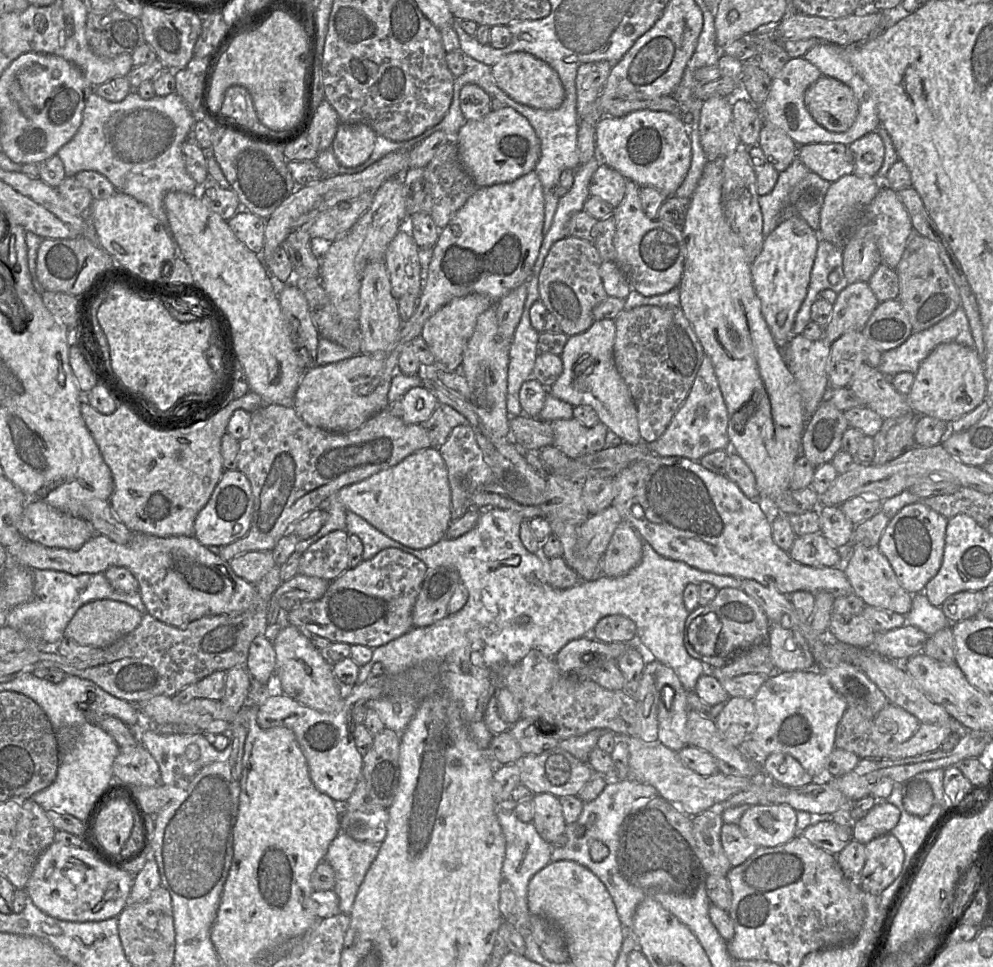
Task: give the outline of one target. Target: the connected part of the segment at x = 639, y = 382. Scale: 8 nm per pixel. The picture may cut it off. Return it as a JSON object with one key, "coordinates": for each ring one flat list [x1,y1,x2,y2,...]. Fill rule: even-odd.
{"coordinates":[[637,306,623,309,615,318,616,336,614,361,637,408,638,426,642,441,652,443,667,429,673,416,684,403,701,366,704,349,680,307]]}

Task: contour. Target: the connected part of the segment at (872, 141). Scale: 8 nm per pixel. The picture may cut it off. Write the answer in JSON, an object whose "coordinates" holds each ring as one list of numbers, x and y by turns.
{"coordinates":[[870,132,849,146,853,158,853,173,860,177,876,177,884,160,884,144,877,132]]}

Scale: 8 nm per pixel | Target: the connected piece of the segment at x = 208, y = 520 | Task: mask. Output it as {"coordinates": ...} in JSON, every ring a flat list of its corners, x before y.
{"coordinates":[[239,470,224,471,210,499,194,521,194,537,204,546,225,546,246,535,253,511,253,495,248,478]]}

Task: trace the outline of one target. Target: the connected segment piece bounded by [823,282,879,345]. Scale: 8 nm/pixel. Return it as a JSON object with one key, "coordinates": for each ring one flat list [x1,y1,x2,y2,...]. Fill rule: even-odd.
{"coordinates":[[866,282,848,284,837,294,823,339,830,345,844,333,861,331,879,301]]}

